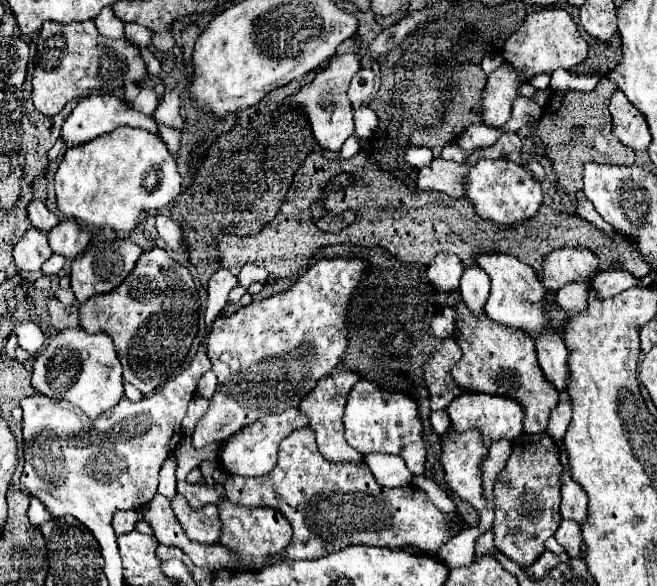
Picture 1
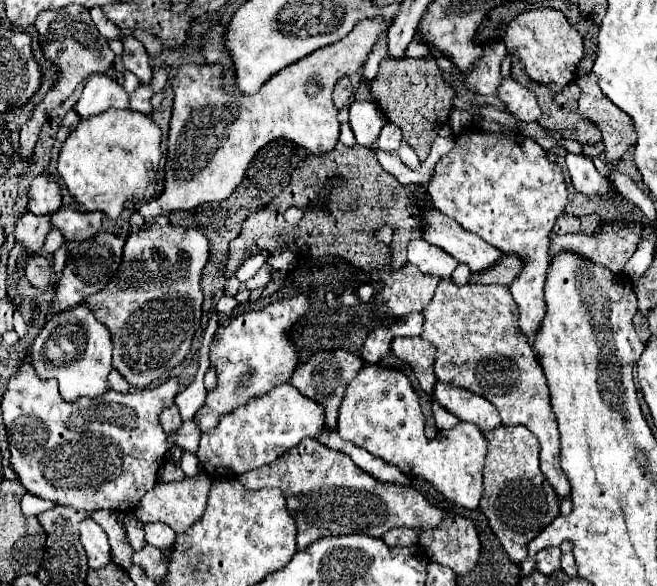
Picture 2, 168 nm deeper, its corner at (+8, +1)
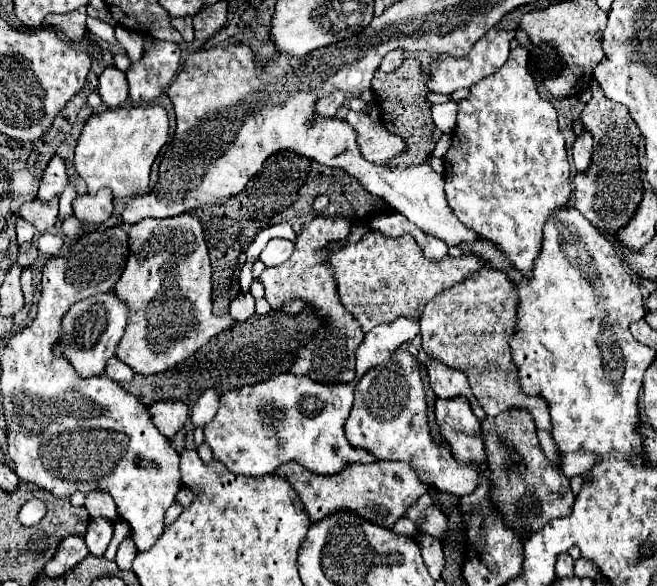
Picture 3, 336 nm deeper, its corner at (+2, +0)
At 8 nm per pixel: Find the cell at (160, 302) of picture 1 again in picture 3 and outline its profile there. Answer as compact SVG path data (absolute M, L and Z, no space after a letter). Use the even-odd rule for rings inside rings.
M188 213L168 219L144 219L130 227L130 257L114 287L114 295L128 307L126 333L116 349L116 357L140 375L164 373L206 345L214 335L228 329L234 319L230 315L212 315L212 283L210 253L204 241L200 221Z

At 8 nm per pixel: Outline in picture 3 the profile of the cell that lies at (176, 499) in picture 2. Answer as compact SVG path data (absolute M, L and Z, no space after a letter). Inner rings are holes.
M182 485L180 487L180 491L178 491L178 495L176 495L176 503L182 507L182 509L186 509L192 501L194 501L194 491L190 489L190 487L186 487L186 485Z

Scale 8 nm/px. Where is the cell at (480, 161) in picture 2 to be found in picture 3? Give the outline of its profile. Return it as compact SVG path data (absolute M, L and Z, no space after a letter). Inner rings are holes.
M516 47L494 75L488 75L472 87L470 97L458 103L458 123L452 133L452 145L444 155L446 199L454 215L468 229L504 251L510 265L526 279L532 277L534 261L542 249L544 223L554 217L560 207L568 205L574 191L564 137L556 121L556 109L550 101L542 101L538 97L527 63L528 53L522 47Z

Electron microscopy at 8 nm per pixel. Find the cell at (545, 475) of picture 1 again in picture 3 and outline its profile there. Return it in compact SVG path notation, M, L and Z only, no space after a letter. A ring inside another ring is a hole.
M514 409L504 411L498 417L486 417L482 421L482 439L490 463L488 467L492 471L490 501L492 507L504 517L506 527L518 535L528 535L540 531L540 527L548 525L552 519L568 517L572 513L574 495L568 487L568 477L544 457L536 437L534 419L528 411Z

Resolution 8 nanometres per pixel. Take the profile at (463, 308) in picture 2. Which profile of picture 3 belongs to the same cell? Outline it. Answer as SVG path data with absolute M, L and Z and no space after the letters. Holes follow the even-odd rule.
M482 271L480 275L472 275L468 277L468 281L442 291L426 305L420 317L422 347L428 355L442 361L444 365L466 373L476 399L490 417L496 417L510 409L530 411L536 423L544 455L548 457L548 461L560 467L562 453L552 441L550 433L552 425L550 425L550 411L546 399L526 395L520 389L518 367L512 361L512 347L510 347L510 339L516 333L516 321L518 321L518 301L516 301L514 283L502 271Z

